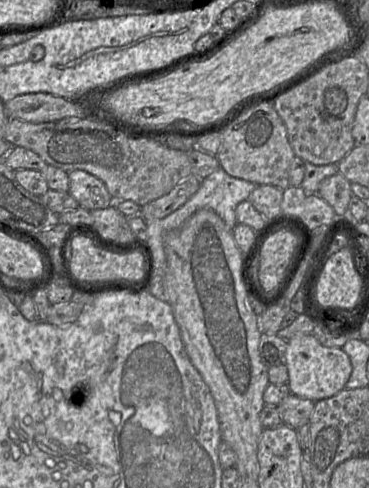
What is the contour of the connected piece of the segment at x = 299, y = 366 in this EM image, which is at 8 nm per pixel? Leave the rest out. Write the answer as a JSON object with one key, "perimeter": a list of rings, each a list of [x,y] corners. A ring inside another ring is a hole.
{"perimeter":[[[295,334],[287,342],[285,364],[288,368],[288,386],[292,394],[318,401],[343,390],[352,373],[347,353],[340,347],[328,347],[311,334]]]}

